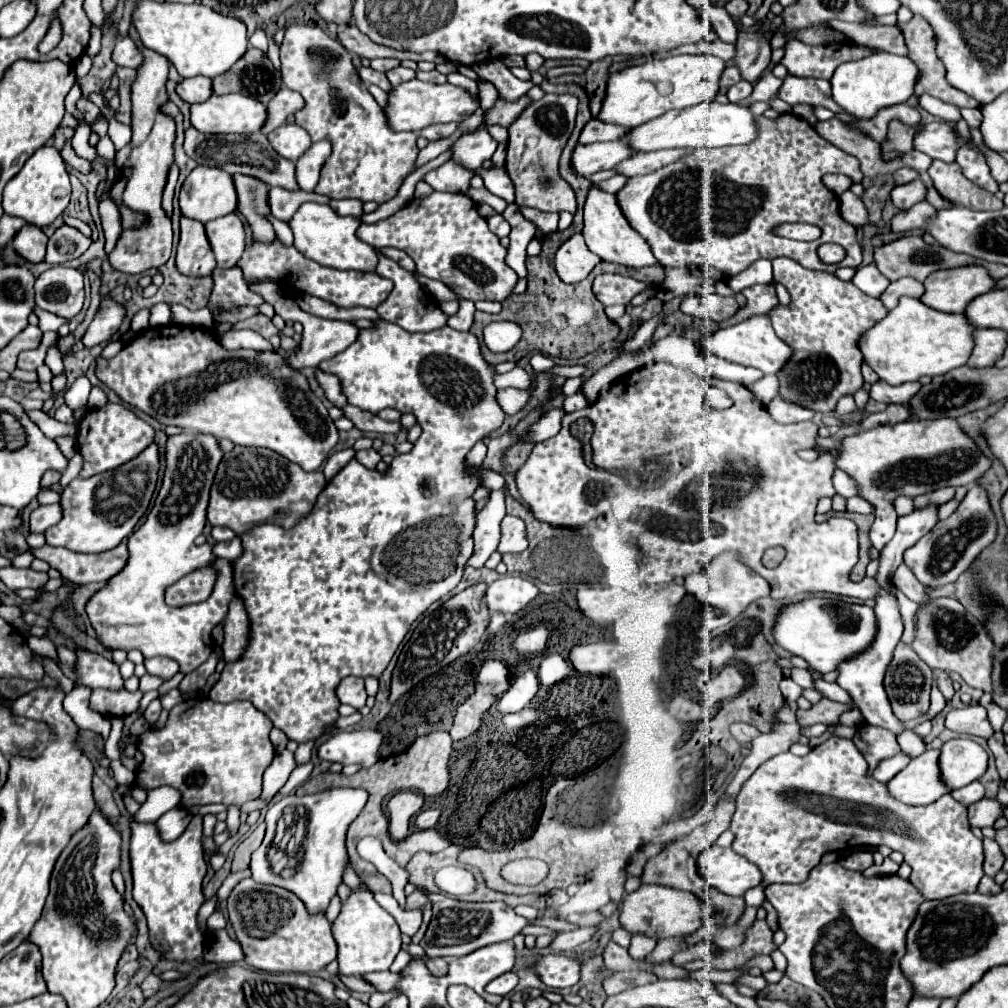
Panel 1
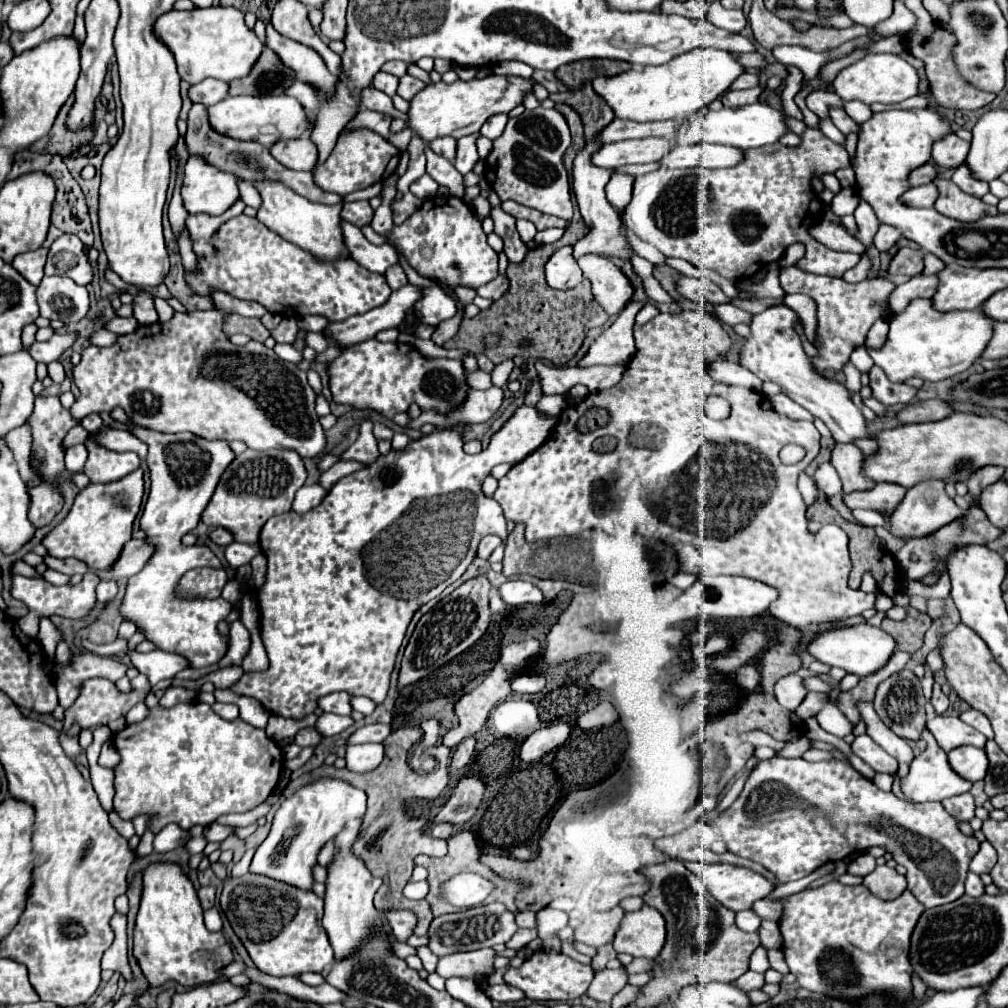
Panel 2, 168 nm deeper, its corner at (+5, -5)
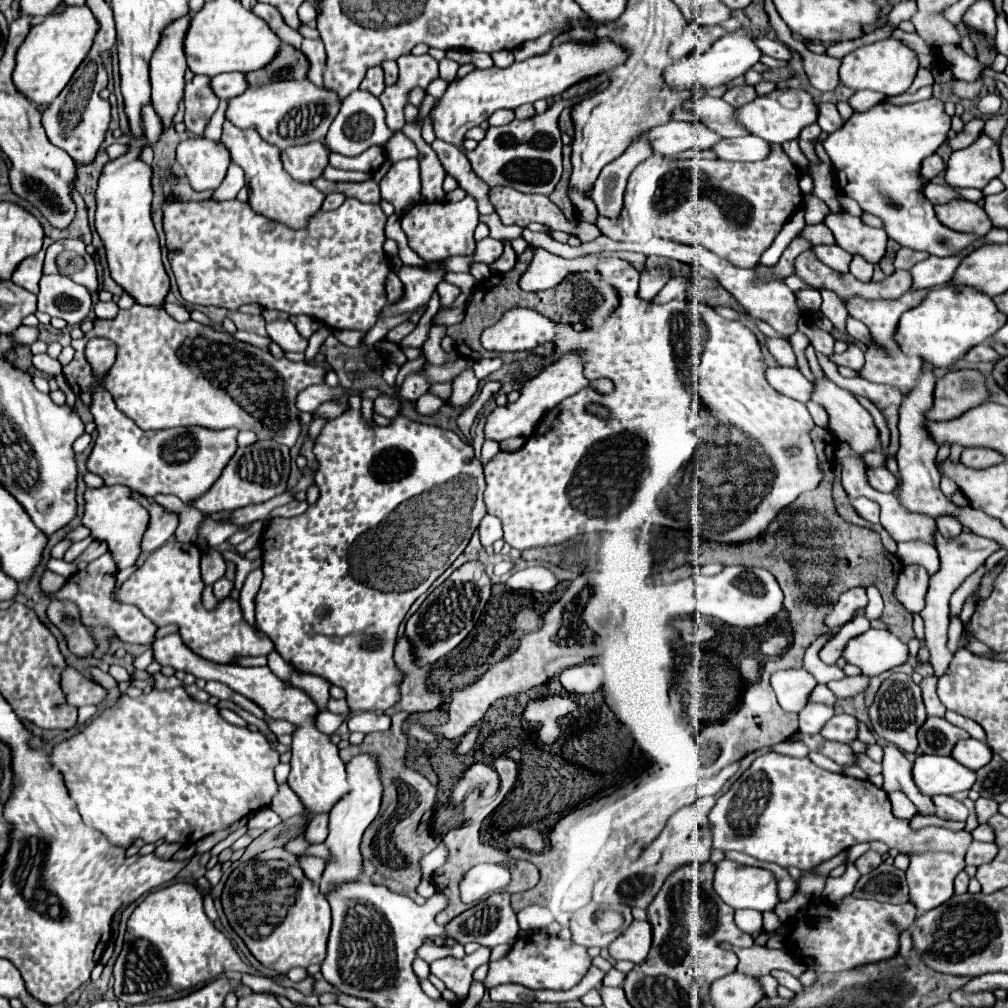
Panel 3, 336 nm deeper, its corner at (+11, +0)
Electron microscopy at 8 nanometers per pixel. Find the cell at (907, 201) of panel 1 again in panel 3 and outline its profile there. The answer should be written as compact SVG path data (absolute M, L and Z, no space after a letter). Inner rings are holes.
M929 182L929 184L923 188L923 194L925 194L925 198L927 198L929 202L933 202L933 204L945 204L945 202L949 202L949 200L953 200L953 198L959 196L953 188L949 188L949 186L939 186L939 184L933 184L933 182Z

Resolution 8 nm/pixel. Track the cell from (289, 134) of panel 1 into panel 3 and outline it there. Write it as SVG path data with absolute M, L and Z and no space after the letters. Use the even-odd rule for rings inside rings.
M309 142L283 150L281 162L295 180L309 182L321 176L323 168L329 162L329 152L323 148L321 142Z

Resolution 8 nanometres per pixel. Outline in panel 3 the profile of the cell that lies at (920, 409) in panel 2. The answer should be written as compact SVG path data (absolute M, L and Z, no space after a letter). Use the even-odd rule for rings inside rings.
M951 370L937 380L933 406L925 412L927 420L951 420L961 416L987 398L983 376L977 370Z

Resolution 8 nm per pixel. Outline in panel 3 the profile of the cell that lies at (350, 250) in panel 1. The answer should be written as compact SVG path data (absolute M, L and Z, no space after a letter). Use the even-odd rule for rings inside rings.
M233 124L223 126L223 136L221 136L223 144L227 146L227 150L231 152L231 160L235 164L239 164L245 172L245 182L249 188L249 204L251 208L269 218L269 220L277 220L279 224L287 226L287 228L307 228L311 216L315 216L321 210L321 204L325 200L325 196L321 192L317 192L317 188L313 188L313 184L303 184L297 182L295 178L291 178L285 170L283 164L279 160L279 148L265 142L253 128L249 130L239 130Z

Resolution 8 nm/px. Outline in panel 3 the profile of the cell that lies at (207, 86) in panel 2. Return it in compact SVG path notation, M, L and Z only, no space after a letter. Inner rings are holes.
M227 72L227 74L217 74L211 78L209 82L213 94L219 100L227 100L233 96L239 96L241 92L245 92L247 82L245 82L245 74L241 72Z

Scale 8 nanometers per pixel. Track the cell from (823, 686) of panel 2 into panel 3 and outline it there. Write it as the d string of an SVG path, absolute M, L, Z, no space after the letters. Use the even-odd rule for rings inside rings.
M863 674L857 678L843 678L839 682L829 682L827 688L837 696L837 698L851 698L859 692L863 692L869 686L869 678L865 678Z

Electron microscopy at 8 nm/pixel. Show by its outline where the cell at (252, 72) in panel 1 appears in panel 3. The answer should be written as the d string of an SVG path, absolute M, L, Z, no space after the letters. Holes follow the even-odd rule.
M281 44L277 56L263 68L245 74L249 86L265 86L279 80L303 80L307 76L309 62L301 54L301 50L289 48L289 44Z

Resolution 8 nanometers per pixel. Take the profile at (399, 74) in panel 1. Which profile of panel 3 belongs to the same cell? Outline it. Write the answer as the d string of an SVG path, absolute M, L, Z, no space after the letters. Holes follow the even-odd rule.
M381 66L369 68L365 80L361 82L361 90L367 90L373 96L379 96L383 92L383 88L385 88L385 84L383 84L383 68Z

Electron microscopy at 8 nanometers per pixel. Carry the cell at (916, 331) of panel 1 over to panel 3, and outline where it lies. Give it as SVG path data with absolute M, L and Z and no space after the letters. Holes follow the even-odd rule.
M951 288L929 290L923 302L907 310L895 330L895 344L903 354L917 354L923 362L933 368L953 368L973 346L991 338L1003 324L1007 316L997 312L993 300L973 288L961 288L953 292Z

